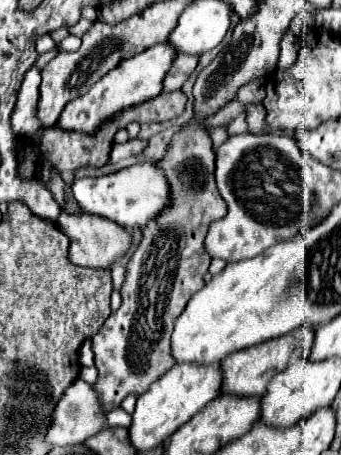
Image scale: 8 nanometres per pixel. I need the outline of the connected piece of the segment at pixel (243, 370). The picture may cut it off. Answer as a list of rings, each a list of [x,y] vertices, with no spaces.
[[[282,335],[278,339],[270,339],[270,343],[254,345],[254,347],[248,347],[246,351],[236,351],[234,355],[228,355],[226,359],[222,359],[222,371],[224,371],[222,393],[264,395],[270,379],[288,365],[290,353],[296,351],[298,345],[300,343],[292,343],[292,335]]]

